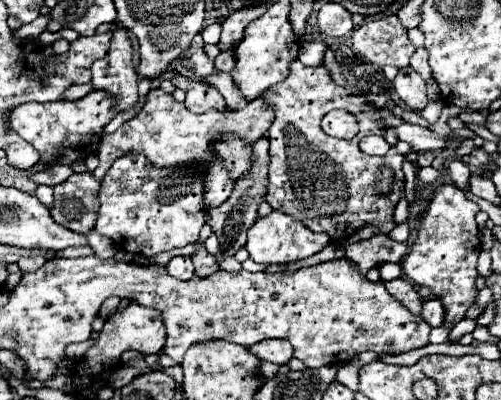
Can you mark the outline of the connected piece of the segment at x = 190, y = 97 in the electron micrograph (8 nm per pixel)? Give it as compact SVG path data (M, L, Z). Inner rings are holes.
M175 76L171 82L187 94L185 106L195 114L203 114L207 110L229 110L225 104L225 98L219 94L219 90L215 90L209 84L193 82L183 76Z

